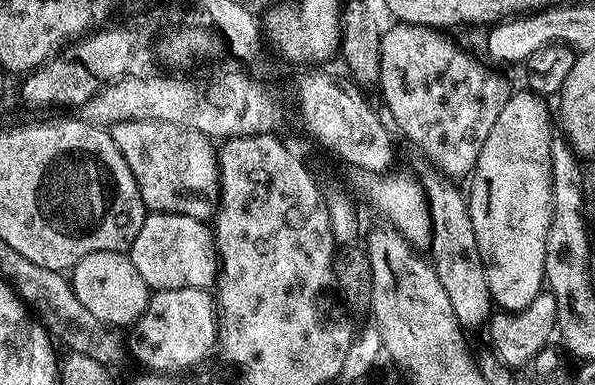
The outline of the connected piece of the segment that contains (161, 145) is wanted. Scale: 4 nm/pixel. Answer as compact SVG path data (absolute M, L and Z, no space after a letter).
M125 121L109 131L137 182L137 190L141 190L148 213L188 216L204 222L218 213L219 158L210 137L197 128L169 121Z

